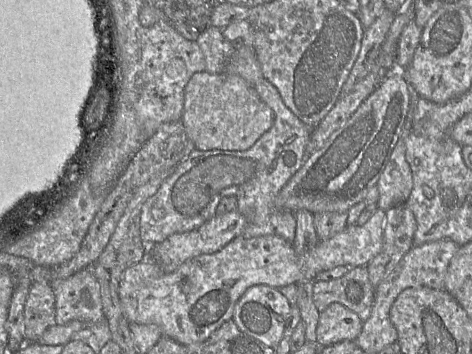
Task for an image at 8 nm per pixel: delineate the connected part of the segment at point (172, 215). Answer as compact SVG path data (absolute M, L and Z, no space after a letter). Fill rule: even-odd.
M266 79L254 84L254 89L260 99L273 111L274 122L255 144L247 150L193 150L160 185L158 191L148 198L142 206L140 215L140 239L149 251L169 236L184 233L198 228L214 215L220 200L225 196L234 196L237 199L237 209L248 221L244 237L258 237L277 235L293 244L296 232L295 212L282 210L275 204L281 189L290 178L302 167L306 160L306 145L314 129L303 123L283 102L281 95Z

